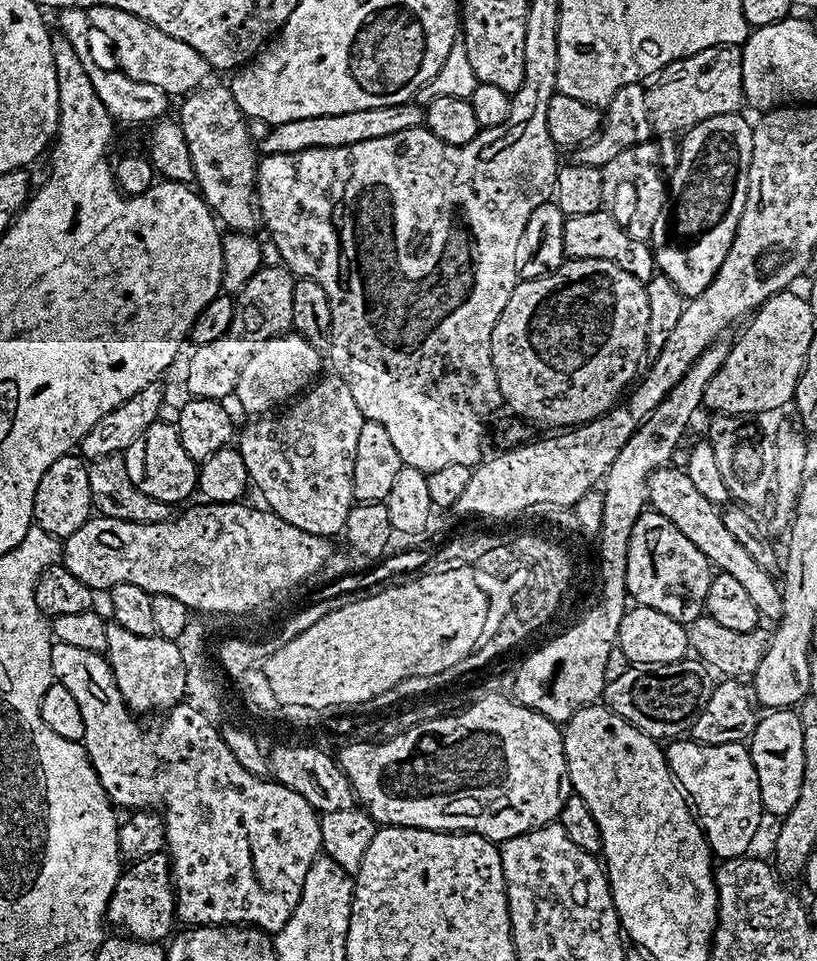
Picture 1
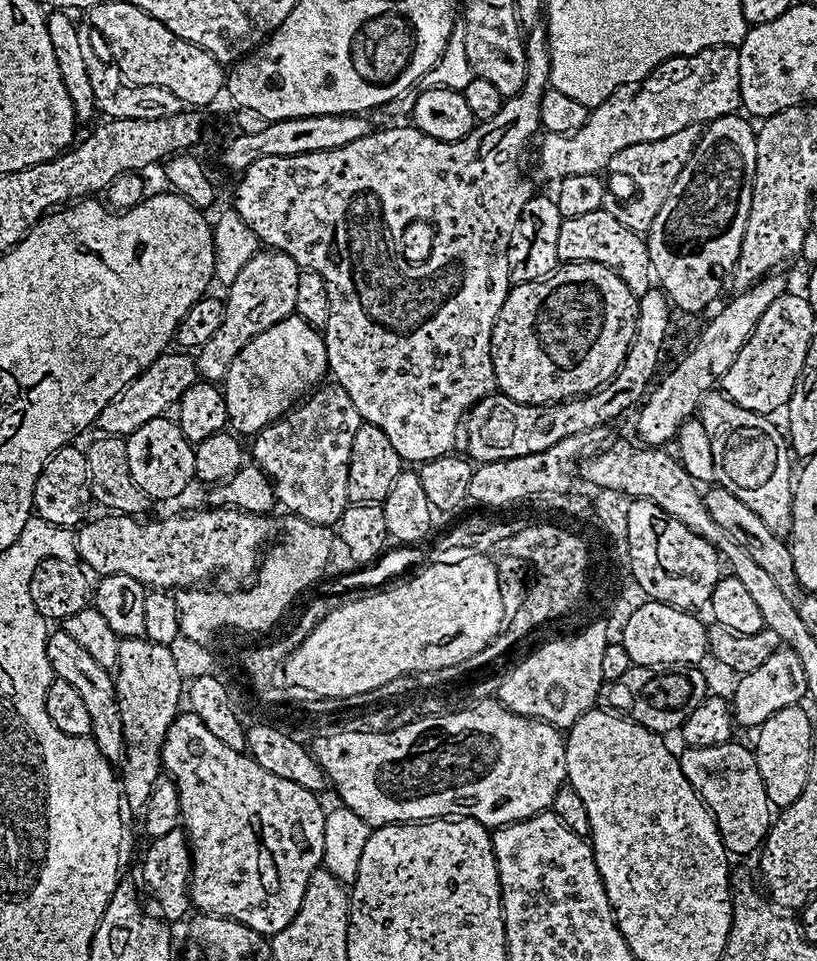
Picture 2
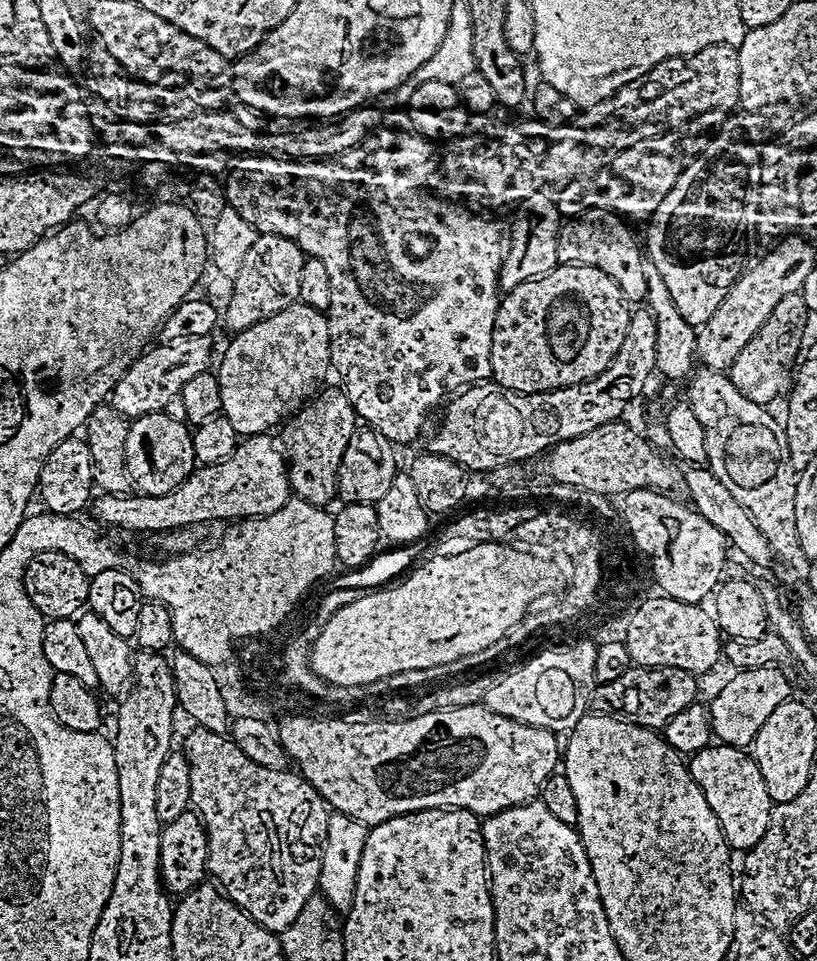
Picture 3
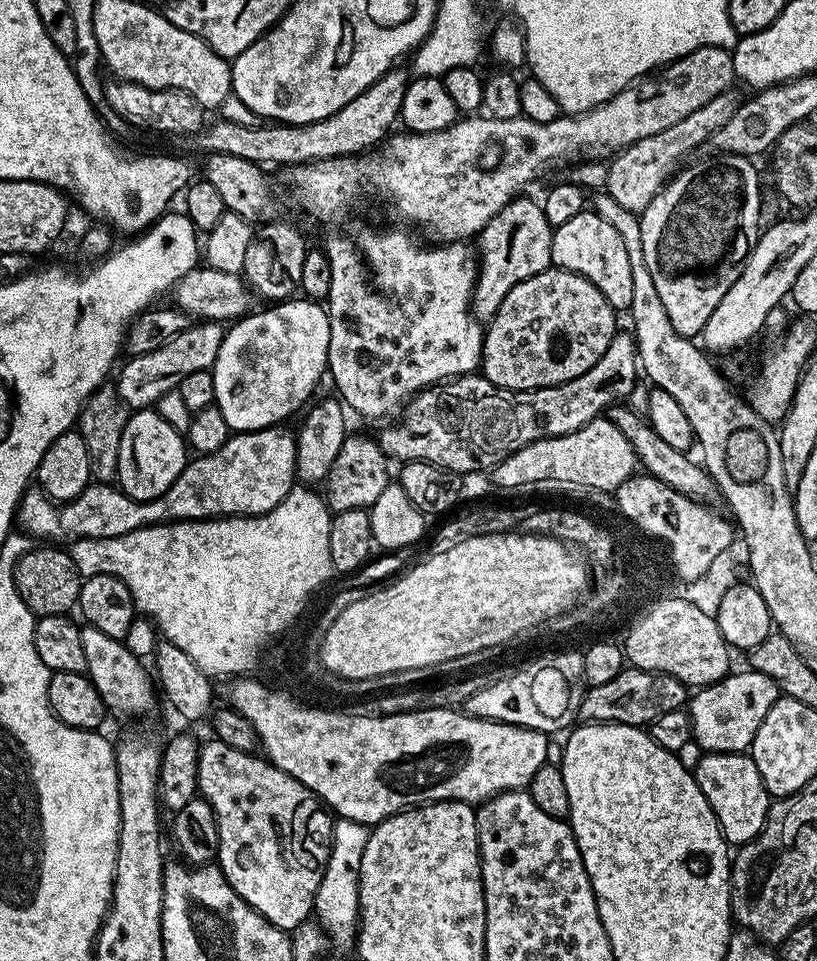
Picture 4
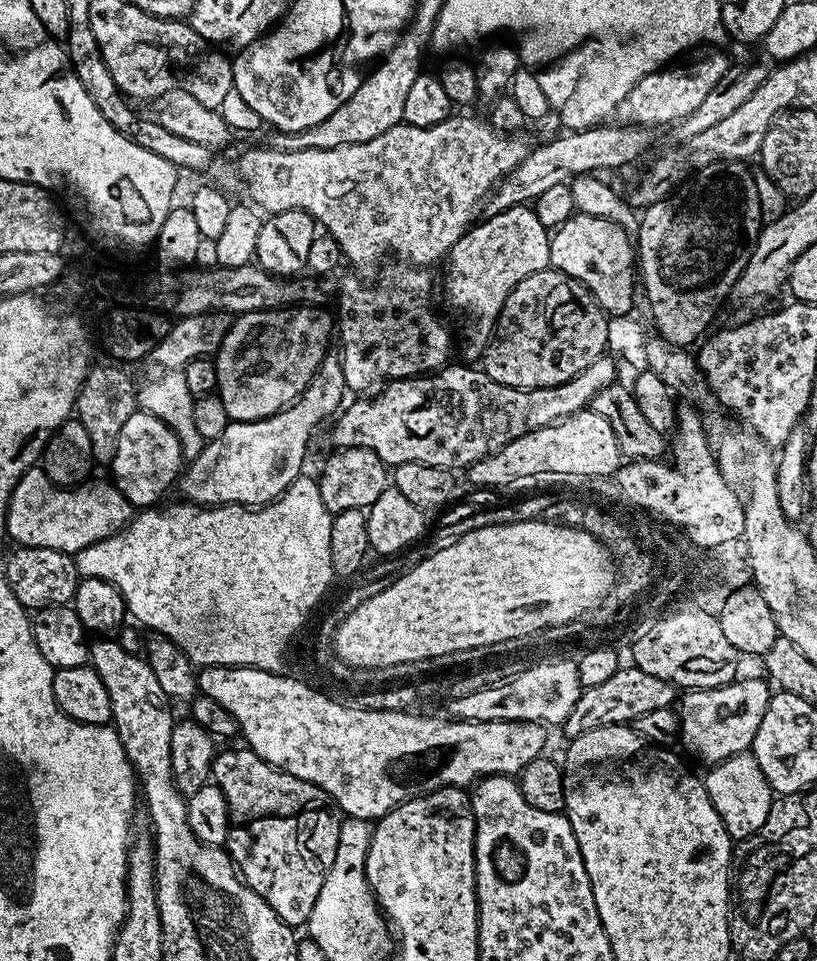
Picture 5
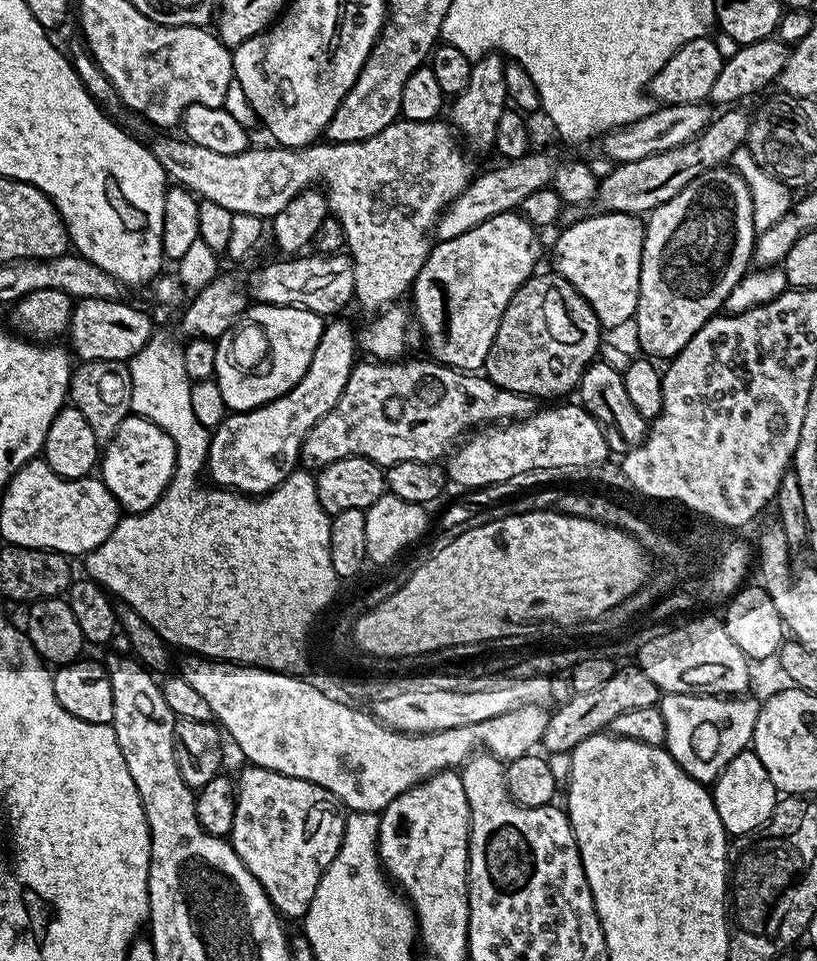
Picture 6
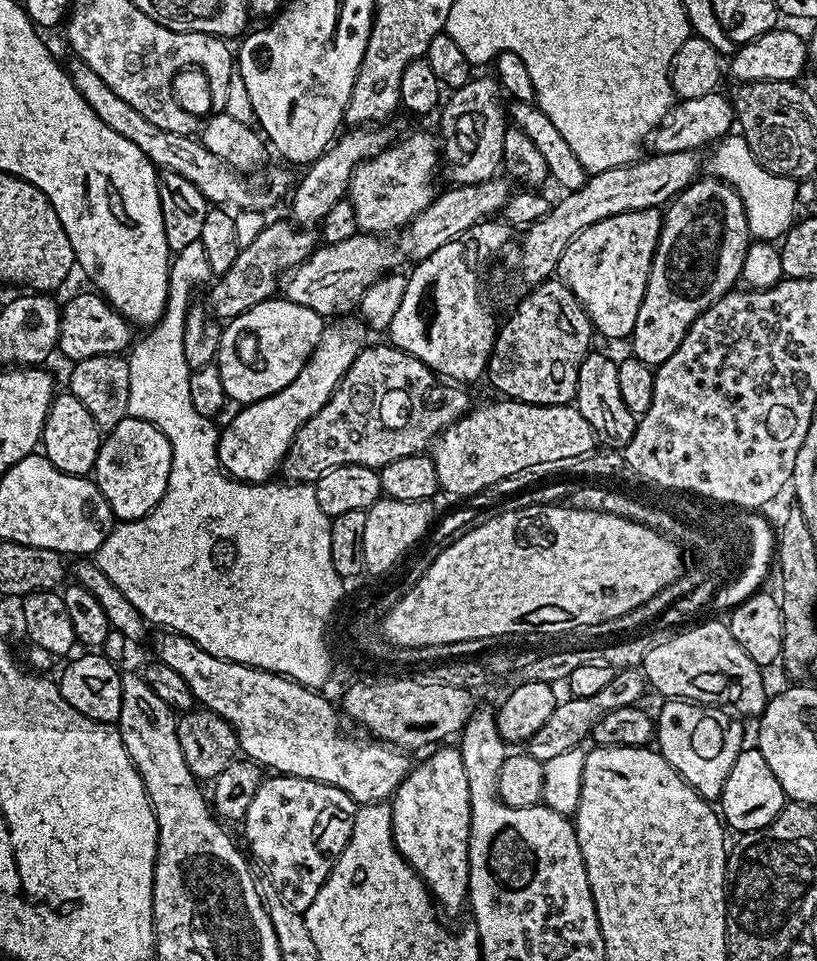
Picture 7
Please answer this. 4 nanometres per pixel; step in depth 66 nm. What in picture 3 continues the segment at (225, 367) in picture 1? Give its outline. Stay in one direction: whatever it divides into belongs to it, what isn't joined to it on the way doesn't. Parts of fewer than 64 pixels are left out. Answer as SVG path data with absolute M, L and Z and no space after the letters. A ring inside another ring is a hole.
M274 234L257 235L250 250L242 261L242 268L236 277L230 280L232 297L228 305L222 308L223 327L229 328L229 333L235 334L262 322L278 310L286 310L291 304L299 301L298 281L302 278L302 266L305 254L290 238L282 238Z

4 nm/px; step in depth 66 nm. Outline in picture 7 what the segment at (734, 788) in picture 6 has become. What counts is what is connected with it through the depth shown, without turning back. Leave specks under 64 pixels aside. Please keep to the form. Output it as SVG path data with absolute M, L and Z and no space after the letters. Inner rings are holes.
M759 747L741 748L738 758L734 758L734 766L730 766L730 778L726 778L726 786L718 801L723 823L731 831L733 828L736 834L757 832L759 828L774 822L774 818L783 810L785 803L786 797L782 786L778 778L774 778L774 770L770 770L766 758L762 758Z

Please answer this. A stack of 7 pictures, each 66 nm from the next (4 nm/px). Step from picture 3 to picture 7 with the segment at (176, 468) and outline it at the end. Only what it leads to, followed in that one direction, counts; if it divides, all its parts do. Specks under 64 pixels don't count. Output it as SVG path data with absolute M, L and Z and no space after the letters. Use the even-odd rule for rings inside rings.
M127 415L118 426L107 433L100 441L98 458L94 469L94 479L106 502L110 502L110 510L117 521L137 520L157 504L168 487L166 478L170 478L170 442L150 422L142 422L138 418Z

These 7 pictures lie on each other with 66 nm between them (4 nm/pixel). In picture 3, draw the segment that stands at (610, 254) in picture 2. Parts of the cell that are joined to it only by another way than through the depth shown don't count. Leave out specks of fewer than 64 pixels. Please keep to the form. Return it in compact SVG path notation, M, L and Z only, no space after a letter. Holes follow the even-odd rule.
M593 210L586 216L569 219L561 227L558 238L557 261L562 264L585 264L602 270L602 274L606 274L620 287L625 301L643 301L648 284L647 281L644 282L644 270L642 268L644 260L641 247L639 250L631 232L624 225L627 223L619 215L613 214L611 216L608 212L600 211Z

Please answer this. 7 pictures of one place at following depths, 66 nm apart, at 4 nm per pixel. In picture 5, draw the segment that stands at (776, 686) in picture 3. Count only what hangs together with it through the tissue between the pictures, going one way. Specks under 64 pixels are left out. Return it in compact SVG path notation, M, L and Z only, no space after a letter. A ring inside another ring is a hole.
M737 678L723 688L697 688L688 690L679 697L678 715L680 717L679 743L692 756L697 756L704 766L711 766L730 758L739 752L749 751L758 734L758 726L762 726L762 714L766 714L766 706L770 699L770 684L767 679L743 680Z

